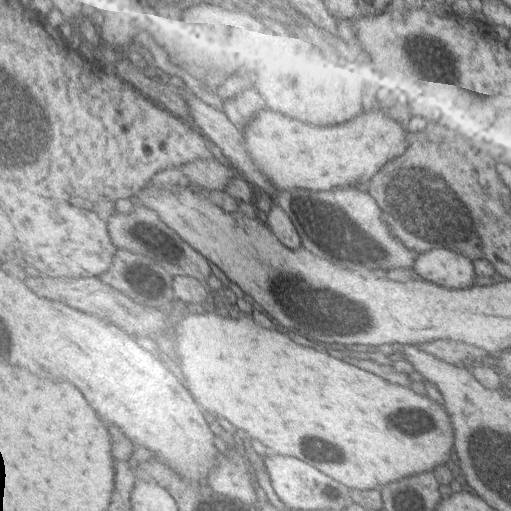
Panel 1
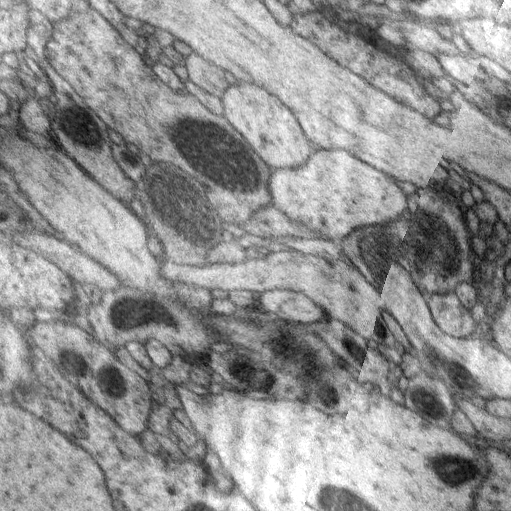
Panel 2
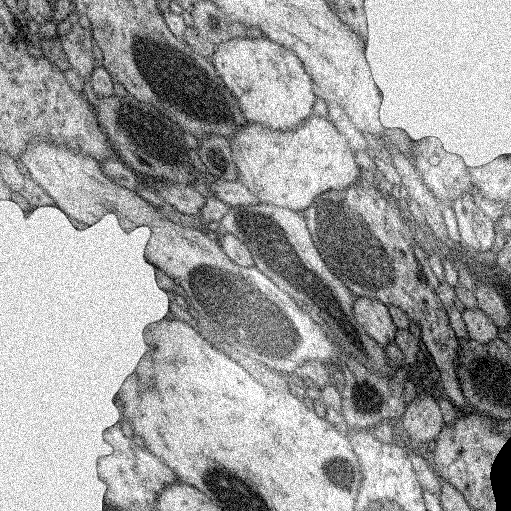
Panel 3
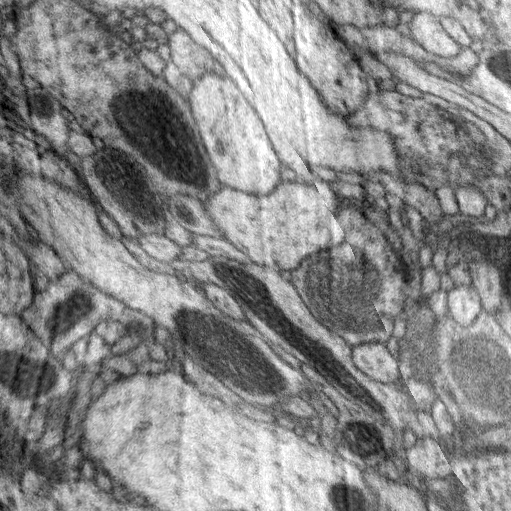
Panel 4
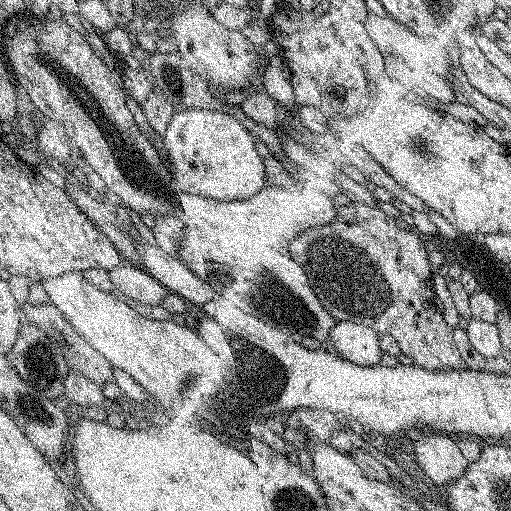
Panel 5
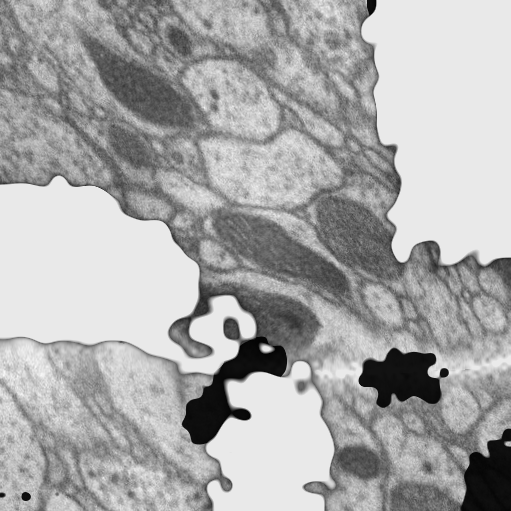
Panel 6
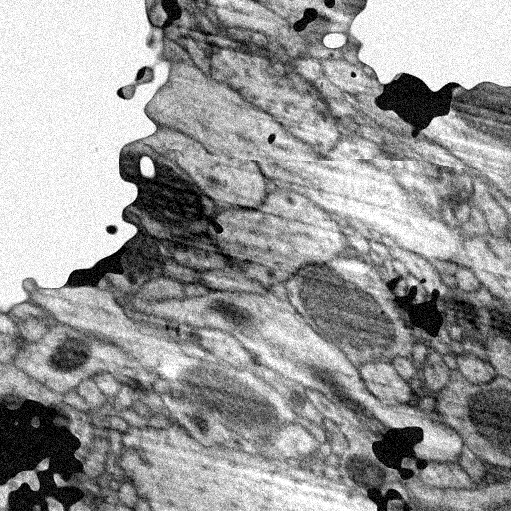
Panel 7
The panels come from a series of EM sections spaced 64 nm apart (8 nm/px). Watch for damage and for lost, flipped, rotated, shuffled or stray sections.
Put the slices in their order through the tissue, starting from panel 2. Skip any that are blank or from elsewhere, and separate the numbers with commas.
2, 7, 4, 3, 6, 5, 1

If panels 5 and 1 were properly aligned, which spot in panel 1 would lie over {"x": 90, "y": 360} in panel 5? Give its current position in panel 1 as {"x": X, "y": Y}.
{"x": 192, "y": 260}

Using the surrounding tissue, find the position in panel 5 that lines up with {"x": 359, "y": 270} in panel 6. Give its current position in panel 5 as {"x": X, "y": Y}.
{"x": 342, "y": 313}

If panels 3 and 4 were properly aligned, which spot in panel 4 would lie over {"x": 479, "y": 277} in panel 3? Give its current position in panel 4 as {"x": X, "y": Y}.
{"x": 474, "y": 242}

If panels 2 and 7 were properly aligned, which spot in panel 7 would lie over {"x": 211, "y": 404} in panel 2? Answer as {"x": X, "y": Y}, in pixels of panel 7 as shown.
{"x": 152, "y": 441}

